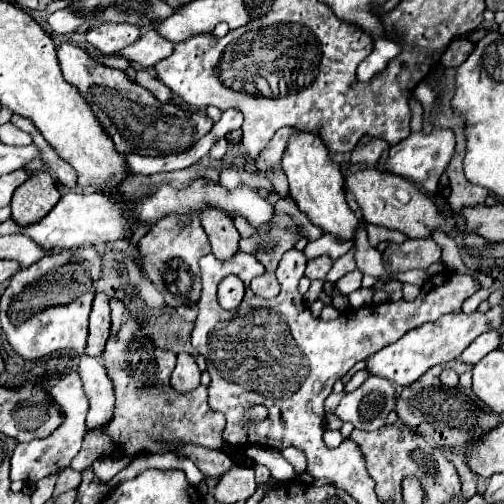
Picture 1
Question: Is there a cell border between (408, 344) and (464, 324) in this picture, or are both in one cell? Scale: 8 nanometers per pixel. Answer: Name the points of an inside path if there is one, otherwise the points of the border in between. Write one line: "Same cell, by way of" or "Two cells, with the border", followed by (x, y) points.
Same cell, by way of (436, 341)

